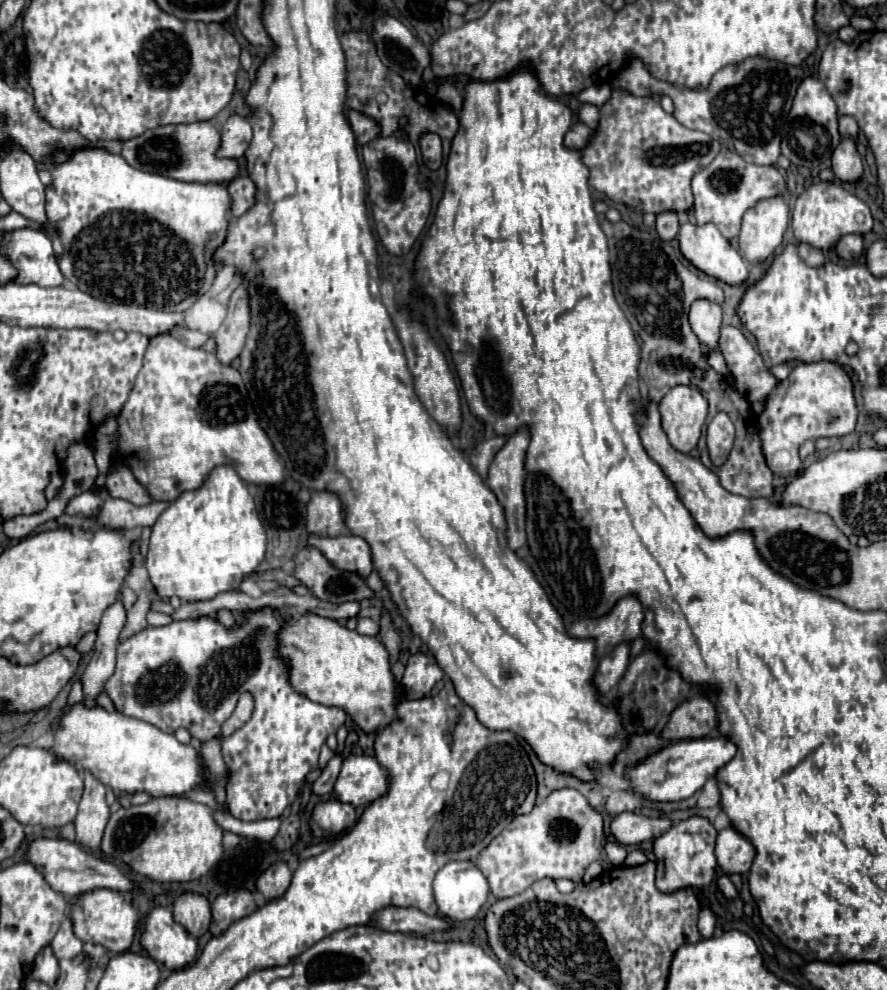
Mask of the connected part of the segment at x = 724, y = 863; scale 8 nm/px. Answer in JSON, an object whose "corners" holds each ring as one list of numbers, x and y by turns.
{"corners":[[732,826,718,832,714,854,724,874,746,874,754,860,752,844,744,836,740,836]]}

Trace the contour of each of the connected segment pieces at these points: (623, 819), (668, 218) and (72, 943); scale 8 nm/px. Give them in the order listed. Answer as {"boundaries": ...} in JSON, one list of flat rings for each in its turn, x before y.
{"boundaries":[[[622,812,610,822,610,834,622,846,640,844,650,838,658,838,668,828,670,822,664,818,644,818,632,812]],[[662,212,662,214,658,214,658,218,656,218,656,232,658,232,658,236,664,242,670,242,672,238,676,238,678,230,680,230,680,224,678,224,676,212]],[[64,918,64,920,62,920,60,930,58,930,56,936,52,938,50,946,52,946,54,954,56,954,56,958,60,958,60,960,62,960,62,958,70,960,72,956,76,956,76,954,82,952,84,942,82,942,80,938,76,938,74,928,72,928,72,920,70,920,70,918]]]}

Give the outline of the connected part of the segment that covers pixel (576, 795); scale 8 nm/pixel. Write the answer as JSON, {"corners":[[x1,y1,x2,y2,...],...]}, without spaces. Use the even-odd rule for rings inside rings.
{"corners":[[562,788,538,802,530,814,516,816,516,820,478,854,476,866,484,872,492,894,500,900,524,892,532,882,542,878,566,878,574,884,582,882,586,868,600,858,602,842,602,816,590,808,588,800,578,790]]}

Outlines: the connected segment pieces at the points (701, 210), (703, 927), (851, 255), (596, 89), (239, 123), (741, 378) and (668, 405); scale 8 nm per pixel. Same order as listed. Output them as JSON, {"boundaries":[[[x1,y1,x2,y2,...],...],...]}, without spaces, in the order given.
{"boundaries":[[[722,150,708,168,702,168,692,178,692,190,694,190,694,220,696,224,708,224,712,222,724,238,732,240,738,236,742,216,748,208,756,206,760,200,784,196,788,192,784,176,778,172,776,166,758,166,758,164,746,164,736,152]],[[704,906,700,910,700,920,698,920,698,930,700,930,702,938,710,938,714,932,714,926,716,926,716,916,708,906]],[[858,234,842,236,836,244,836,254,842,260,858,260,862,256,862,250,864,250,864,244,862,244,862,236]],[[602,84,602,86,592,86,592,88,582,90,580,94,576,94,576,100,588,102,588,104,594,104,594,106,600,106,600,104,604,104,604,100,608,100,610,94,612,94,610,92,610,86,608,84]],[[232,114,220,128,220,146,216,156,220,158,242,158,252,140,252,128,246,118]],[[722,326,720,352,724,354,728,370,736,380,736,390,748,402,764,400,778,384,742,330,734,326]],[[674,386,658,404,662,428,680,452,696,448,702,426,708,416,708,402,700,390,690,386]]]}

